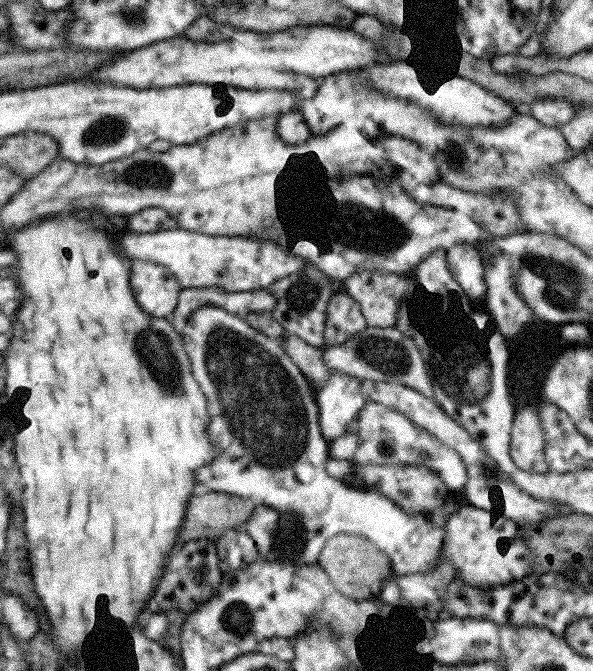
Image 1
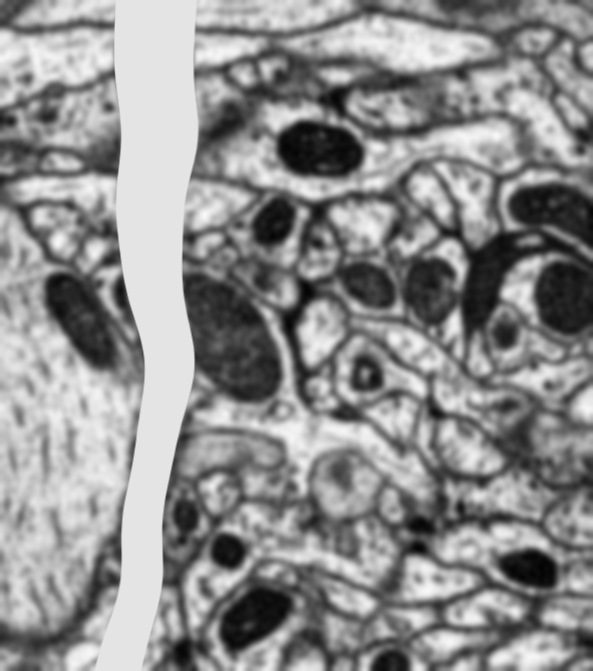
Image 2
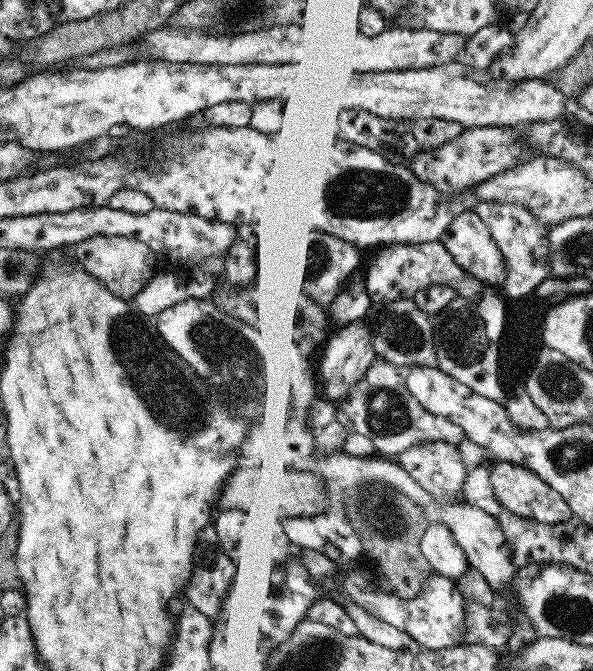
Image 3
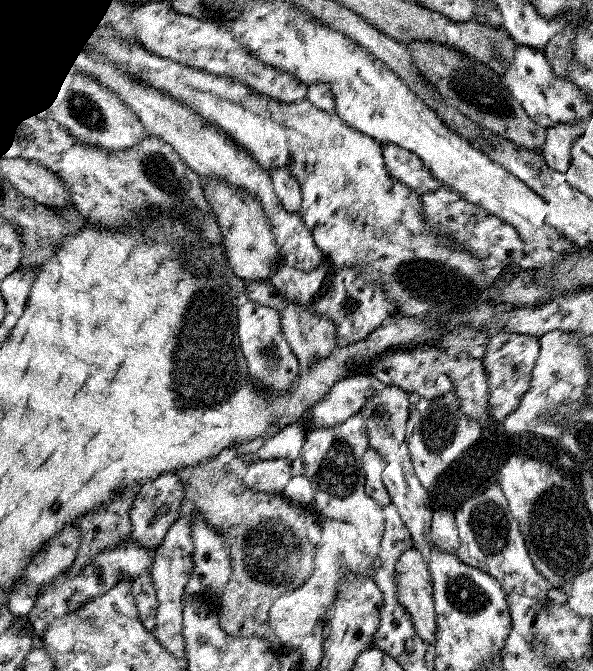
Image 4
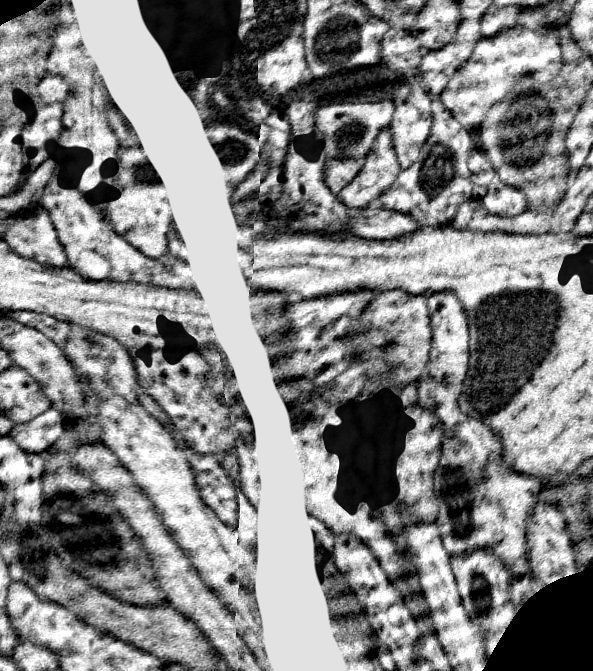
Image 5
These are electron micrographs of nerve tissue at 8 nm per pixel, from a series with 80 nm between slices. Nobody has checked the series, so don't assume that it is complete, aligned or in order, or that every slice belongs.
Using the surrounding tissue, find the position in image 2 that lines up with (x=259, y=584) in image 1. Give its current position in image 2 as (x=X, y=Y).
(x=250, y=514)

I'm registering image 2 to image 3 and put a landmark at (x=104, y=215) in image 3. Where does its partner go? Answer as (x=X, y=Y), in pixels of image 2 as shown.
(x=39, y=179)

